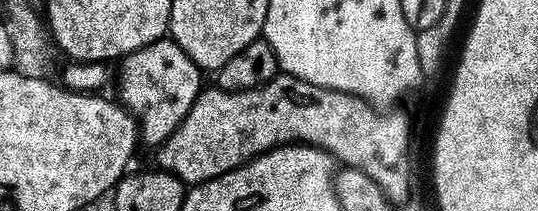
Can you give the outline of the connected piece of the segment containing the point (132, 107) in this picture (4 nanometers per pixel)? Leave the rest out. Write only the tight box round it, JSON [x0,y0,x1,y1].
[118,38,204,135]

